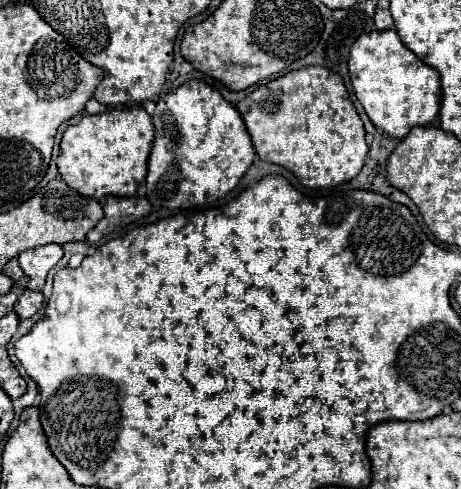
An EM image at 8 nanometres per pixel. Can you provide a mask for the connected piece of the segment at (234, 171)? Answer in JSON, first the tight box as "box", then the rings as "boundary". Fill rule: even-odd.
{"box":[145,80,255,210],"boundary":[[[187,80],[177,90],[163,96],[155,108],[153,126],[155,126],[155,144],[149,156],[145,196],[157,208],[171,208],[171,210],[191,208],[219,200],[237,186],[241,176],[253,164],[255,148],[253,142],[249,140],[249,132],[241,120],[241,114],[231,102],[227,102],[221,96],[219,90],[215,90],[203,80]]]}

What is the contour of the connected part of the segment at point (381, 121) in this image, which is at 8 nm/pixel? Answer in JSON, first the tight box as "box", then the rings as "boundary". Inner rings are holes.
{"box":[349,30,441,138],"boundary":[[[395,30],[361,34],[351,48],[349,76],[357,100],[365,108],[375,128],[393,138],[405,138],[411,128],[429,124],[441,106],[441,82],[435,68],[421,62],[399,38]]]}

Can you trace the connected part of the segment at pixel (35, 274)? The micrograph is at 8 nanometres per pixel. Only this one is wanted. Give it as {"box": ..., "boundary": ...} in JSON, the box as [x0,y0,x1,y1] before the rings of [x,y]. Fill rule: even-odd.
{"box":[19,244,63,290],"boundary":[[[47,244],[41,248],[25,250],[19,254],[19,264],[29,278],[29,288],[31,290],[41,290],[47,278],[47,272],[61,260],[63,248],[57,244]]]}

